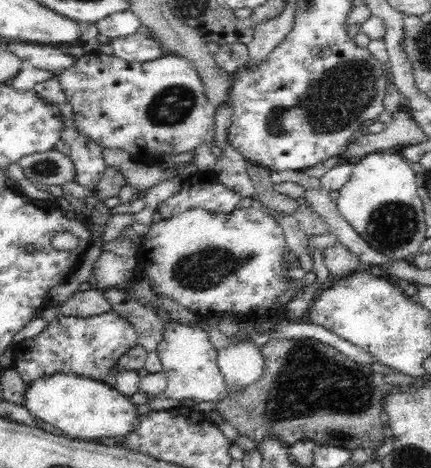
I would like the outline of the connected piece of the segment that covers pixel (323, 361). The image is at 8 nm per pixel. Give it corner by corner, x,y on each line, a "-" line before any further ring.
277,338
268,340
260,349
265,357
265,370
261,378
249,384
245,391
227,395
213,410
218,411
239,435
248,436
257,443
274,436
276,440
289,445
302,439
311,439
317,445
333,445
350,451
359,447
377,448
383,442
382,385
378,383
378,375
367,364
357,363
333,346
311,338

